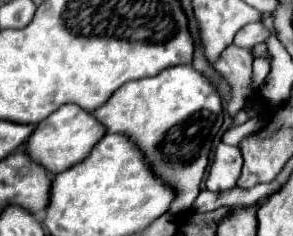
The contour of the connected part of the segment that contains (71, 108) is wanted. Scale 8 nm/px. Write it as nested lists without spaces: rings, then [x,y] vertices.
[[[64,104],[56,112],[52,112],[46,120],[38,122],[34,132],[28,136],[28,140],[22,144],[24,152],[38,164],[46,168],[50,176],[78,164],[86,154],[92,150],[94,142],[98,142],[104,136],[104,128],[94,116],[86,110],[82,110],[76,104]]]

